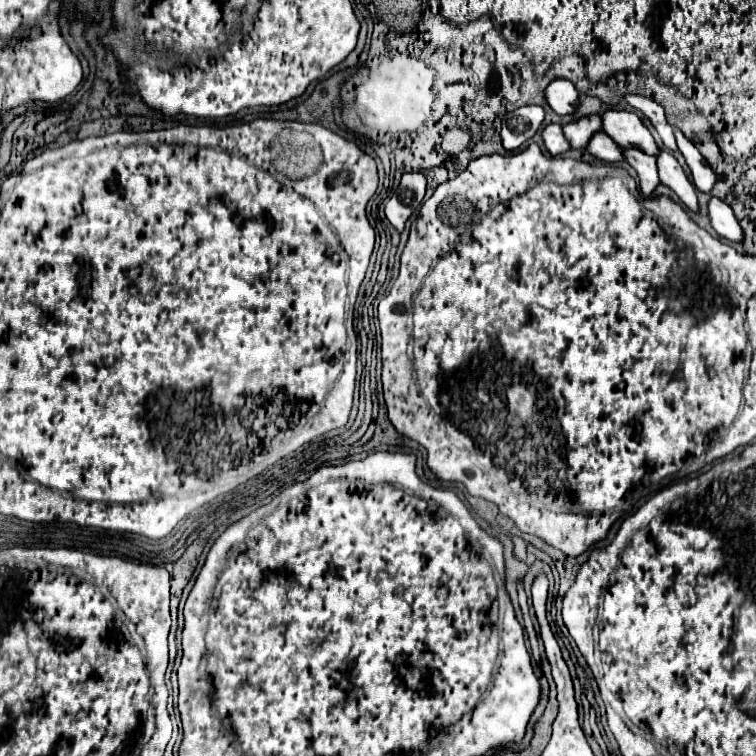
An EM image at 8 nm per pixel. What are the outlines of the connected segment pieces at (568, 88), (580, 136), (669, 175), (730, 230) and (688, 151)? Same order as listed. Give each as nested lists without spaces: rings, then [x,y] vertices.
[[[554,79],[546,87],[546,99],[548,99],[548,105],[558,115],[572,115],[578,111],[578,105],[580,105],[578,89],[574,87],[574,83],[566,79]]]
[[[588,115],[574,123],[564,125],[564,135],[568,137],[572,149],[584,149],[588,145],[588,139],[592,139],[592,135],[600,133],[600,131],[604,131],[604,129],[602,129],[598,115]]]
[[[662,151],[658,157],[658,171],[660,171],[660,181],[672,189],[680,201],[694,213],[698,213],[698,199],[696,199],[696,187],[692,185],[690,177],[682,169],[682,165],[668,153]]]
[[[712,197],[710,205],[708,205],[708,215],[710,215],[714,231],[720,237],[726,237],[728,241],[734,241],[734,243],[742,243],[744,241],[742,227],[740,227],[740,223],[738,223],[738,219],[736,219],[736,215],[734,215],[730,205],[726,205],[724,201]]]
[[[674,129],[674,135],[676,135],[678,147],[680,147],[680,151],[682,151],[682,155],[684,155],[690,171],[692,171],[692,181],[694,181],[694,185],[696,185],[702,193],[710,193],[712,187],[714,187],[714,183],[716,183],[716,173],[714,173],[714,169],[706,163],[704,155],[694,147],[694,143],[682,135],[680,129]]]

